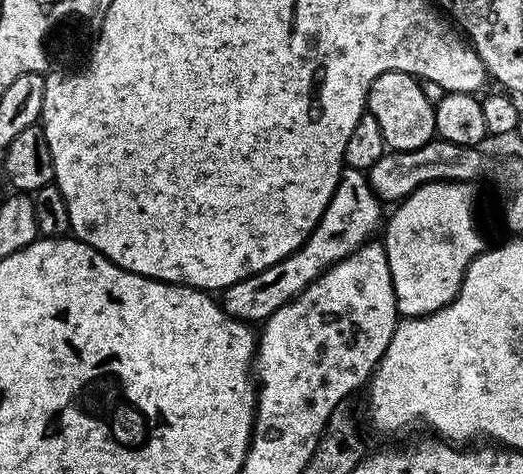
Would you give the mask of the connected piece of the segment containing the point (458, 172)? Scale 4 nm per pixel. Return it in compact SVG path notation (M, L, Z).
M430 140L417 151L389 150L367 171L368 184L380 201L398 203L421 185L437 181L475 182L485 172L485 158L478 147L459 146L448 140Z

